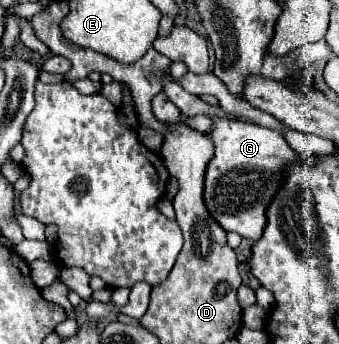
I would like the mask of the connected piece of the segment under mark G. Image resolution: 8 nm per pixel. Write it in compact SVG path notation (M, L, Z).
M213 120L215 130L209 132L215 144L215 156L207 166L205 180L205 204L211 216L227 230L237 232L243 238L259 240L265 228L267 206L275 192L279 192L285 172L291 164L303 162L303 166L315 166L315 156L297 154L285 140L281 130L263 128L253 122L237 120Z

